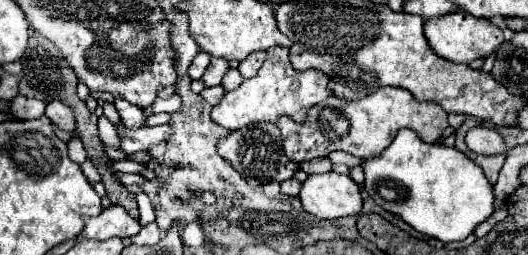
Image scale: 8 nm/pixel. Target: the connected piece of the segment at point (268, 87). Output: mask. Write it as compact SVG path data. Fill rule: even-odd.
M272 46L268 48L268 56L260 72L250 80L242 80L236 90L224 92L222 102L212 108L210 116L216 124L224 126L226 130L238 130L260 120L276 122L278 116L290 116L296 122L304 122L308 108L326 100L328 96L332 96L332 92L328 90L326 76L316 70L296 72L288 60L288 48Z

